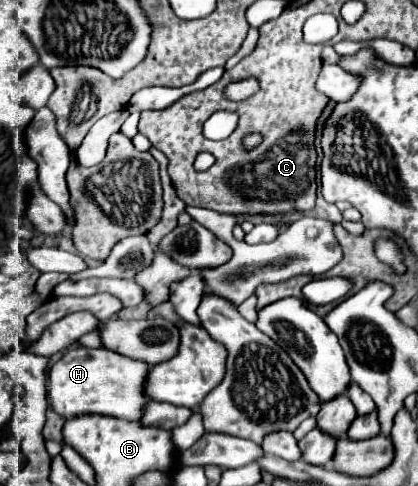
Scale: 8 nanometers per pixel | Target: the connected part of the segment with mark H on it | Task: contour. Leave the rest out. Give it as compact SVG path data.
M76 347L64 353L62 359L52 365L48 379L48 399L52 409L66 419L74 415L98 413L136 421L142 417L142 409L150 403L146 397L148 373L148 363L124 357L106 347Z

